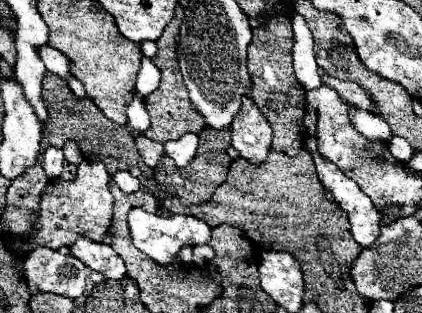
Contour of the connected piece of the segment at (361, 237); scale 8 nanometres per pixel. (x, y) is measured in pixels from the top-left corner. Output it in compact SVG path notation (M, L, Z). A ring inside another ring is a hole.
M308 137L308 139L306 139L306 149L308 149L308 153L312 155L312 159L314 159L314 163L316 163L316 173L318 173L320 183L324 185L324 189L328 189L328 191L332 193L332 197L336 199L336 203L348 213L348 217L350 217L350 231L352 231L352 237L356 239L356 243L358 243L360 247L372 245L372 243L376 241L376 237L380 235L380 225L382 225L382 221L380 221L380 213L378 213L378 209L372 205L370 197L356 185L356 181L352 181L350 177L346 177L332 161L328 161L328 159L324 159L324 157L320 155L320 151L318 151L318 139L316 139L316 137Z

